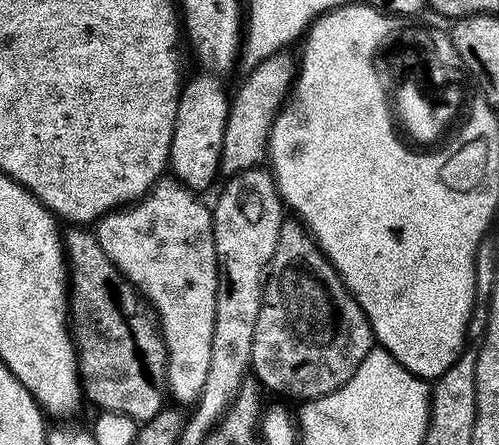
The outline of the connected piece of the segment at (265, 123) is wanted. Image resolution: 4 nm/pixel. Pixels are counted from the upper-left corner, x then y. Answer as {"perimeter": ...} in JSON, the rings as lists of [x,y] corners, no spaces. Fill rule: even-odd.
{"perimeter":[[[287,51],[270,54],[252,72],[247,73],[240,89],[230,96],[226,130],[222,134],[220,172],[225,177],[236,176],[242,170],[250,170],[265,163],[268,155],[268,135],[291,89],[294,79],[294,60]]]}

